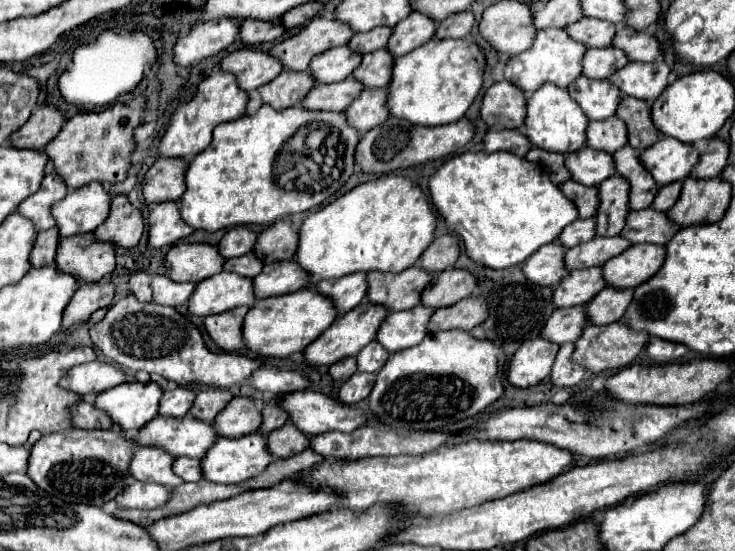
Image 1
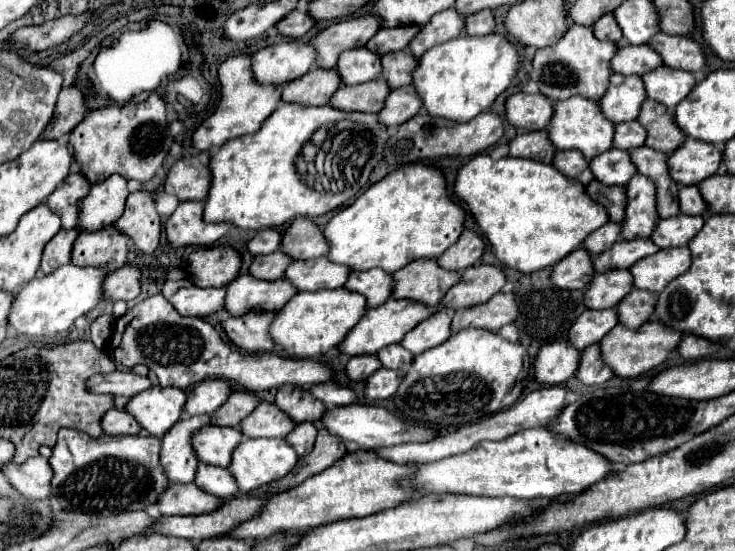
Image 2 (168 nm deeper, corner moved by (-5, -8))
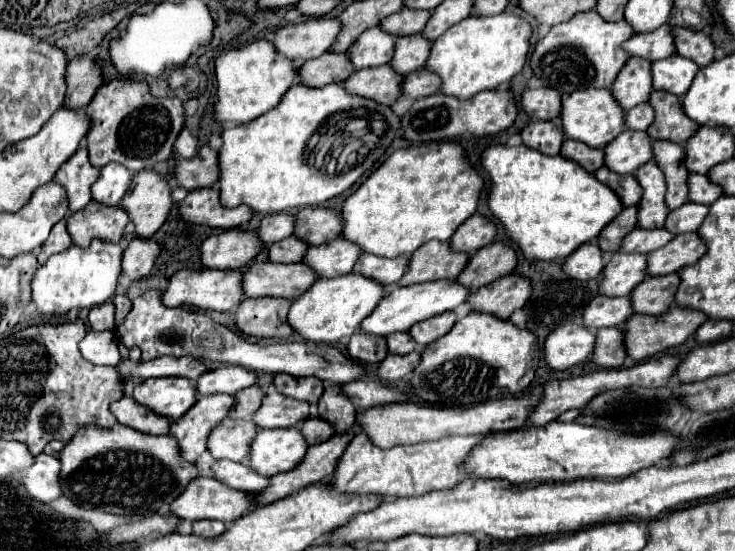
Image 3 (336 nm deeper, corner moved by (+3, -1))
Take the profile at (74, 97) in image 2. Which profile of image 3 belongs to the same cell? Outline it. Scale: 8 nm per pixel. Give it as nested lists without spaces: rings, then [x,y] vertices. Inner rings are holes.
[[[81,55],[71,59],[67,65],[65,83],[67,83],[67,93],[63,107],[71,107],[71,109],[87,107],[97,87],[101,85],[101,71],[95,65],[95,57]]]

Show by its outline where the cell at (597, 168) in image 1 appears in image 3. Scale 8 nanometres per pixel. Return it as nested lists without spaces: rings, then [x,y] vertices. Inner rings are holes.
[[[625,129],[609,145],[603,147],[605,167],[615,173],[635,173],[641,165],[651,161],[651,139],[645,131]]]

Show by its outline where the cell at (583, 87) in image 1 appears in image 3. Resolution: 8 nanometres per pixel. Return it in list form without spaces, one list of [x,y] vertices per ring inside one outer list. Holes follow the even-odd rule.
[[[631,57],[621,73],[617,75],[611,93],[615,101],[623,107],[623,111],[629,111],[637,107],[639,103],[645,103],[649,99],[649,93],[653,91],[651,85],[651,63],[639,57]]]

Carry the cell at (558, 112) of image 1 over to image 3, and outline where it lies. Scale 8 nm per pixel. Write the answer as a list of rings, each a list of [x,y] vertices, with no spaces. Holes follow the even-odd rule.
[[[577,89],[561,97],[561,129],[567,139],[575,141],[597,141],[585,143],[589,147],[605,147],[623,131],[623,111],[613,99],[609,89]]]

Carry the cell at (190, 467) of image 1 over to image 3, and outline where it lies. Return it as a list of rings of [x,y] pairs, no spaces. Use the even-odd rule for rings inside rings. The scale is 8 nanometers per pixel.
[[[227,459],[215,461],[211,467],[213,477],[217,477],[221,483],[229,485],[231,489],[245,489],[245,491],[261,491],[269,485],[267,477],[257,475],[253,469],[249,469],[243,463],[233,463]]]

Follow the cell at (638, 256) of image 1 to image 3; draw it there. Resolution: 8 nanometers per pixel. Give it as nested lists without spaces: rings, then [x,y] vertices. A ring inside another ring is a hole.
[[[697,233],[675,235],[665,247],[647,255],[647,275],[659,277],[693,265],[705,253],[705,245]]]

